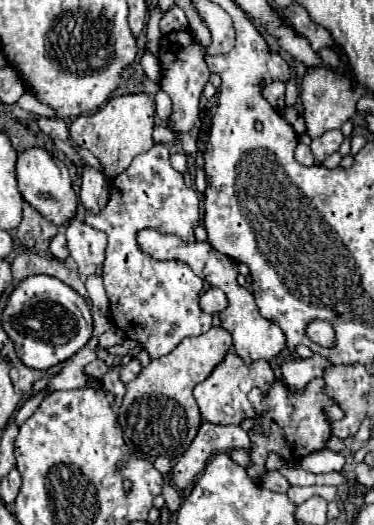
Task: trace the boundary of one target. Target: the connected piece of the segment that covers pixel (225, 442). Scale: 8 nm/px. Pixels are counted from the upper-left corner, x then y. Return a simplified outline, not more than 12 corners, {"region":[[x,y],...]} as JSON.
{"region":[[203,422],[173,468],[179,490],[193,486],[207,460],[223,450],[251,450],[239,426]]}

